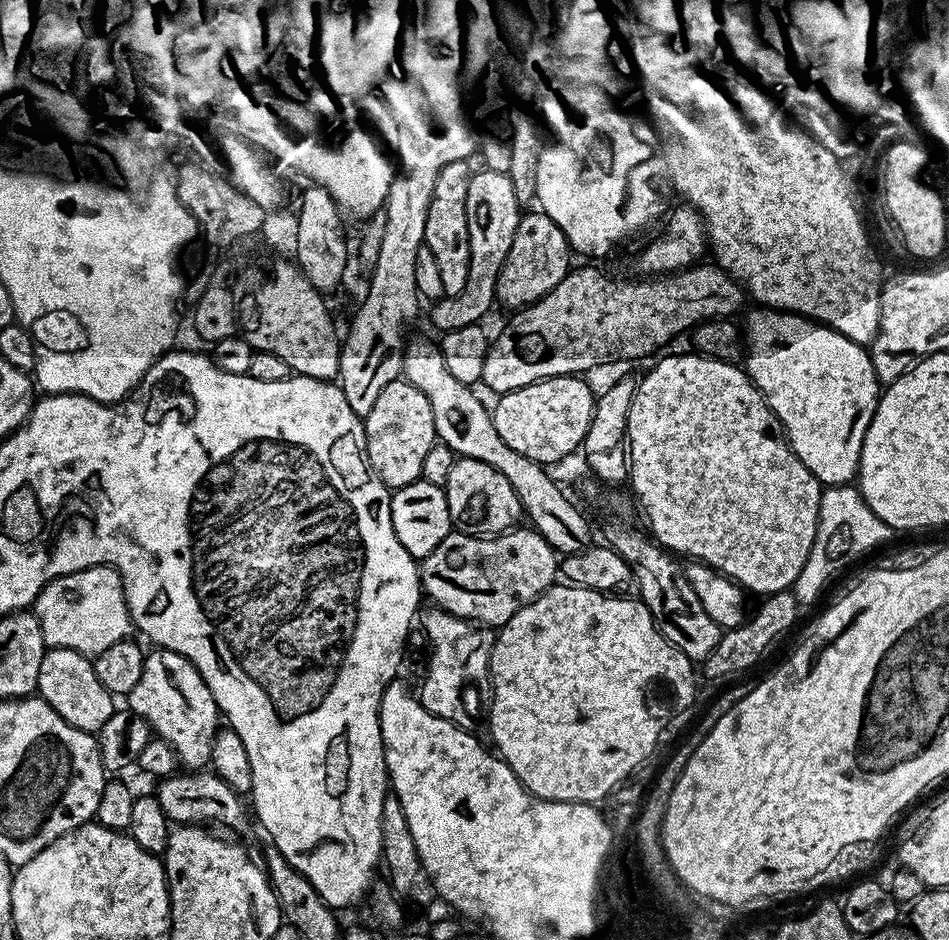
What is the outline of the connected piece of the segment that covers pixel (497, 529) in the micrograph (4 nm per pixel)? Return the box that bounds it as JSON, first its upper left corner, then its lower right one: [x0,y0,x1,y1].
[443,458,522,538]

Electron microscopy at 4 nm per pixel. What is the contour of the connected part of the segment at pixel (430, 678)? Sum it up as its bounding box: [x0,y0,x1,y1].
[418,606,494,726]

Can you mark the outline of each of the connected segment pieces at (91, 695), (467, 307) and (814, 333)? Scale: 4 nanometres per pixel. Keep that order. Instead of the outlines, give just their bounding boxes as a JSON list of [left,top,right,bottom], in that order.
[[36,646,118,734],[431,167,522,333],[742,306,882,486]]

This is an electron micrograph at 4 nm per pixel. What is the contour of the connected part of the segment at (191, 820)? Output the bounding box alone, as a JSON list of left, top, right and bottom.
[154,770,248,832]

